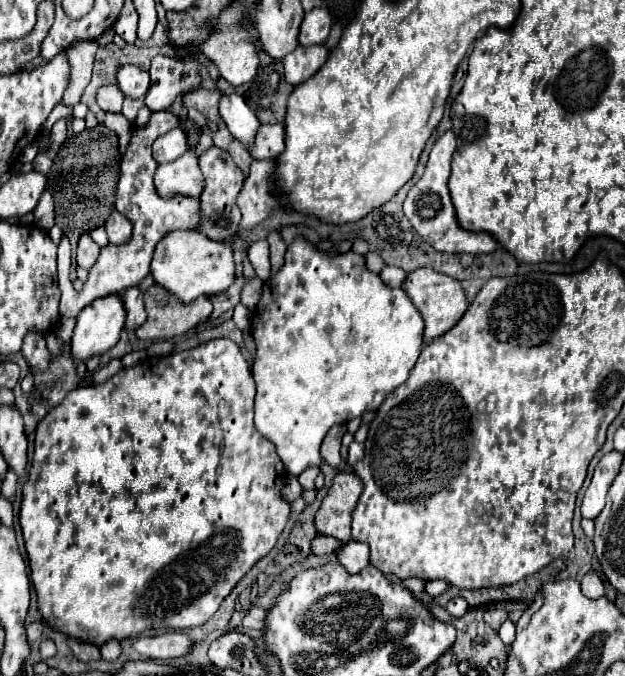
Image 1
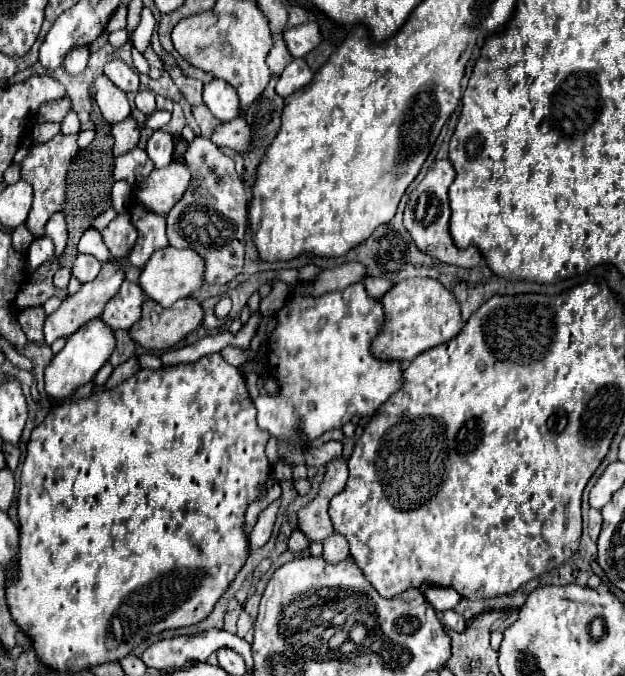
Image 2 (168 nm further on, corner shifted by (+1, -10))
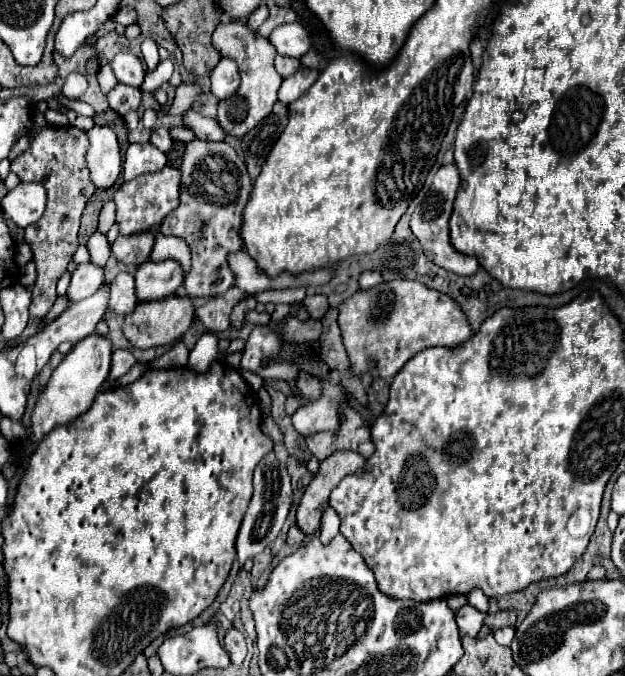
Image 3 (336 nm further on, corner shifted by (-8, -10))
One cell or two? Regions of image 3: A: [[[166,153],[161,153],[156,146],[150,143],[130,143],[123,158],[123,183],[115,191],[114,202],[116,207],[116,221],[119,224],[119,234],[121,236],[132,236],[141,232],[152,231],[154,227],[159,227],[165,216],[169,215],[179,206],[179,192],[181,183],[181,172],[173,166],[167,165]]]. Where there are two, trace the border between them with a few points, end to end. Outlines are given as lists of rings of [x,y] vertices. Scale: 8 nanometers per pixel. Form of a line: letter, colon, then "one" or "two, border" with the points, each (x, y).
A: two, border (166, 165), (155, 171), (149, 171), (123, 181)

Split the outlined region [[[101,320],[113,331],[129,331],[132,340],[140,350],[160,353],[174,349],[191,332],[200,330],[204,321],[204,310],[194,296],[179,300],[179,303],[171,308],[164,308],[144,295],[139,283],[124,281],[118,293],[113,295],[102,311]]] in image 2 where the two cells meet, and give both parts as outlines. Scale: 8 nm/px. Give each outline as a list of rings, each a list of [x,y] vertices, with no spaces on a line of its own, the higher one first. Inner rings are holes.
[[[124,281],[118,293],[113,295],[102,311],[101,320],[113,331],[130,331],[130,328],[140,321],[145,298],[147,296],[139,283]]]
[[[194,296],[179,300],[179,303],[171,306],[171,308],[164,308],[147,297],[142,303],[140,321],[130,328],[129,333],[140,350],[160,353],[174,349],[191,332],[200,330],[202,321],[204,321],[204,310],[201,303]]]

